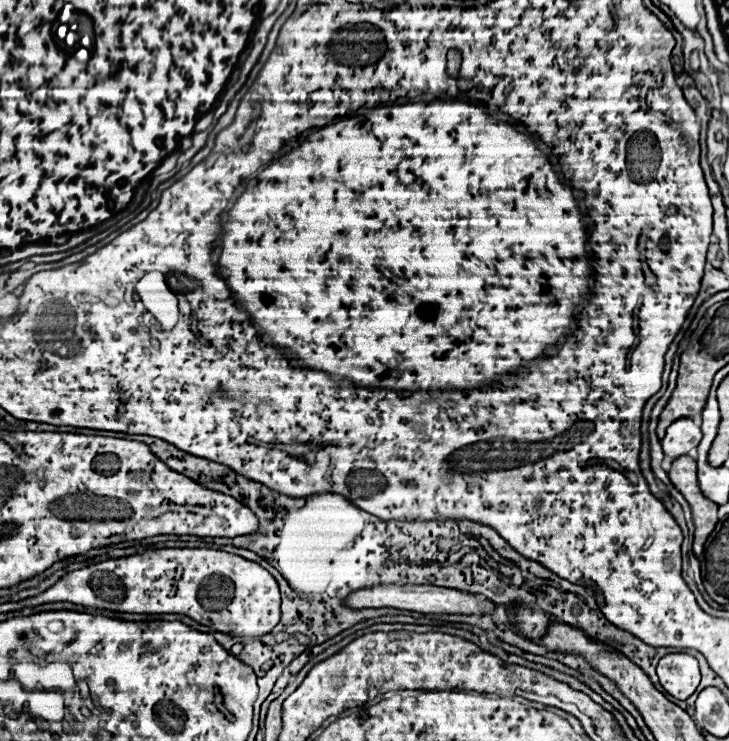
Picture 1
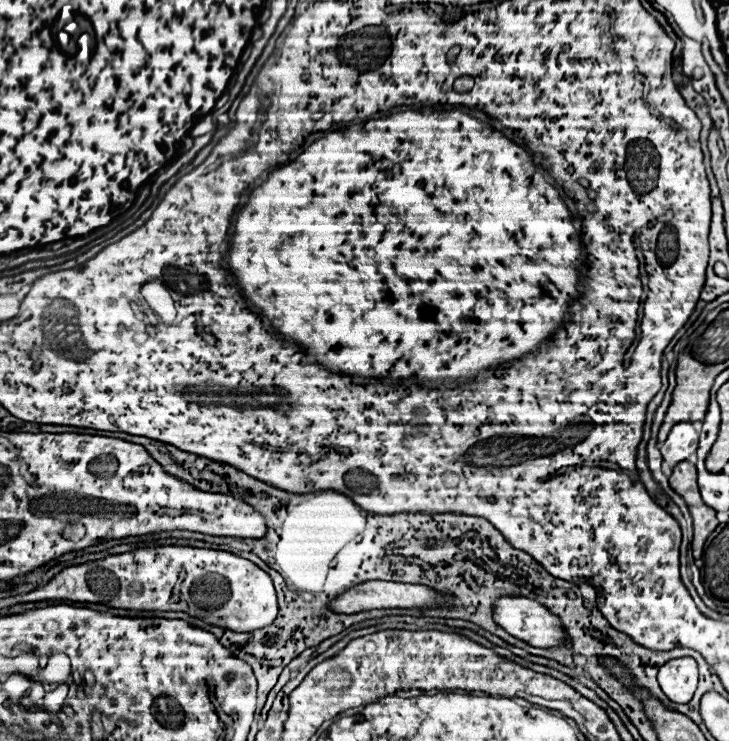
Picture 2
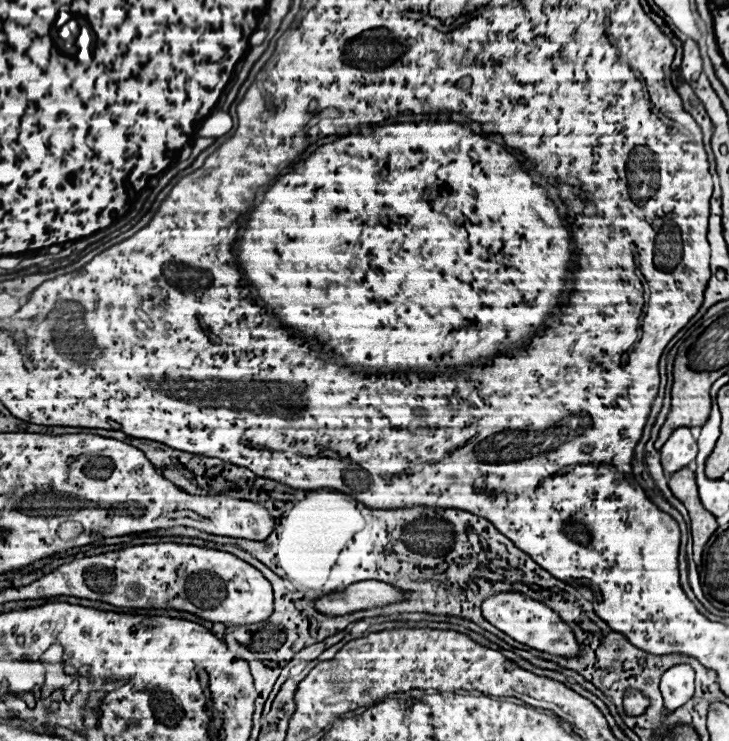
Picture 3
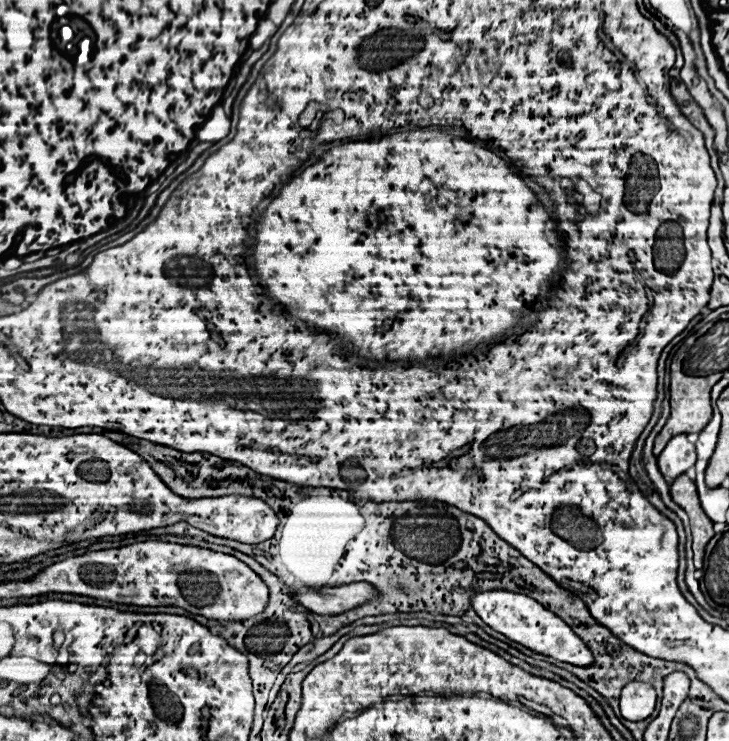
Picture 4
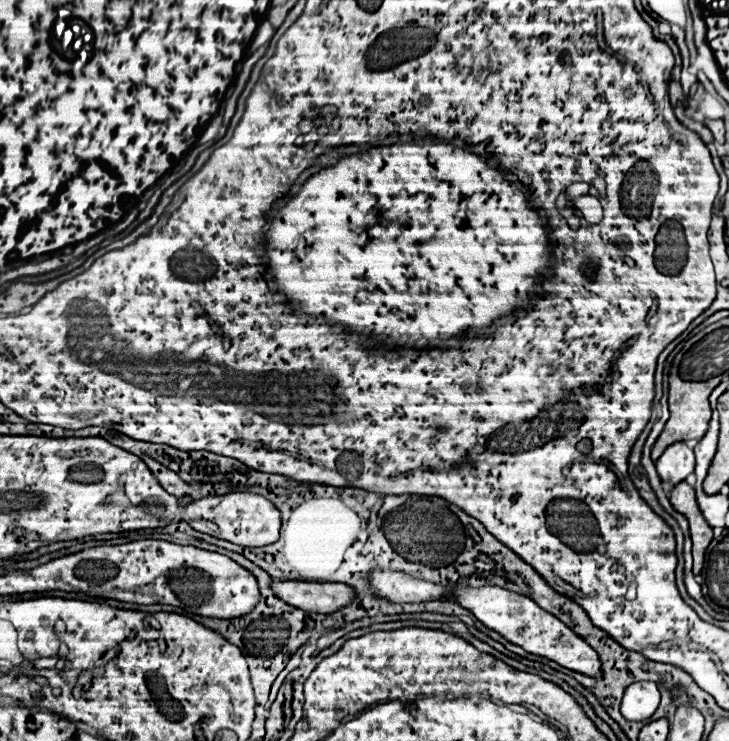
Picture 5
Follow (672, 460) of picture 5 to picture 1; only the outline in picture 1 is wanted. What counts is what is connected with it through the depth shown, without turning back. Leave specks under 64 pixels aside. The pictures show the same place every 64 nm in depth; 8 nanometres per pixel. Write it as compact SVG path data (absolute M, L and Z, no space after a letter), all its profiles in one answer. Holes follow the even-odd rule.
M678 418L668 426L666 436L662 440L662 448L666 456L674 460L676 456L684 456L692 448L696 448L700 444L700 438L700 426L692 418Z

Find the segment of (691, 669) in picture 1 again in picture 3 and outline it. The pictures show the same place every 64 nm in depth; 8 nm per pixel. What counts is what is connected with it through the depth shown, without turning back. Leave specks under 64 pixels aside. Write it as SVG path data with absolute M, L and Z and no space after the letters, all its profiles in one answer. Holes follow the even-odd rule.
M676 664L660 678L660 692L664 696L664 716L684 706L694 696L694 668L690 664Z

